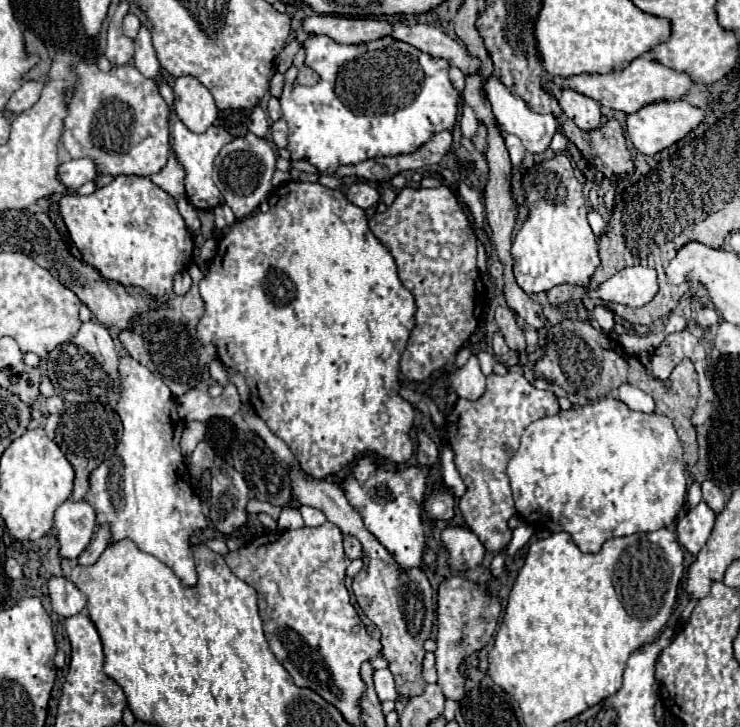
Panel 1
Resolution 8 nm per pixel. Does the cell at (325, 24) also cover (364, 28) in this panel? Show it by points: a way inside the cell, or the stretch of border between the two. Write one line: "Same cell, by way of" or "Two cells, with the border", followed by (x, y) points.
Same cell, by way of (355, 32)

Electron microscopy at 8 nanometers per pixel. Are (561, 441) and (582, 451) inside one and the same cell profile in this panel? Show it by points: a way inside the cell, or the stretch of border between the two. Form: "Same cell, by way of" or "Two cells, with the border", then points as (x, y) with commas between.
Same cell, by way of (572, 446)

